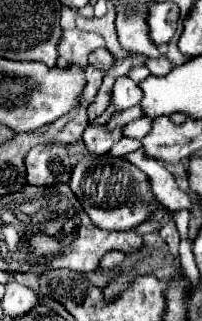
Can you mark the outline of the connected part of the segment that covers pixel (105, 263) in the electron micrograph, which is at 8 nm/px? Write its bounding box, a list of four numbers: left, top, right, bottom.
[99,250,124,270]

